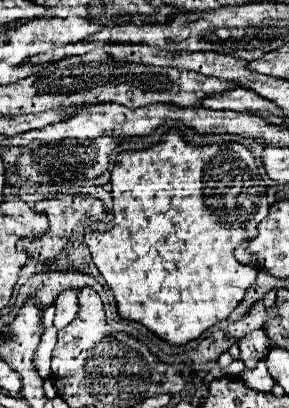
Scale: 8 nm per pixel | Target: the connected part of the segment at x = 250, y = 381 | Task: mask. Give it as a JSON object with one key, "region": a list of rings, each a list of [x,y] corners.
{"region":[[[260,360],[258,364],[256,364],[256,368],[252,368],[252,370],[244,370],[242,372],[242,382],[244,384],[248,384],[248,388],[254,388],[254,390],[272,390],[272,378],[270,378],[270,374],[268,374],[268,368],[266,368],[266,364],[264,364],[264,360]]]}

